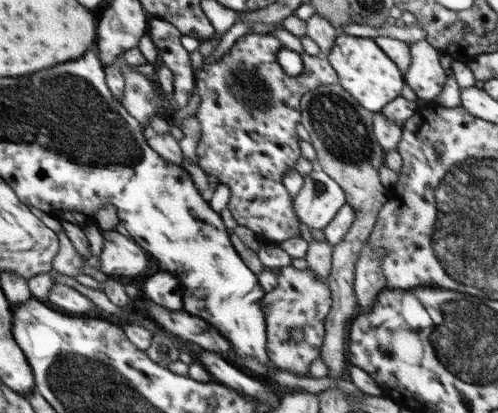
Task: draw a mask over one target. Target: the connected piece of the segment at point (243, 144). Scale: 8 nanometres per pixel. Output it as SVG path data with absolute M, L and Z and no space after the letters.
M249 32L238 38L221 59L204 64L195 71L199 78L197 94L201 98L194 112L201 126L195 150L197 164L207 175L215 176L220 184L228 186L230 200L226 208L231 211L237 225L247 227L255 235L265 236L272 244L281 244L300 235L296 212L293 212L294 203L283 186L283 176L286 176L301 158L297 136L297 124L301 122L301 96L305 95L305 92L314 92L323 85L339 84L338 74L327 58L311 56L305 50L300 54L304 65L302 73L298 76L287 75L277 61L277 53L282 48L283 43L271 33Z

